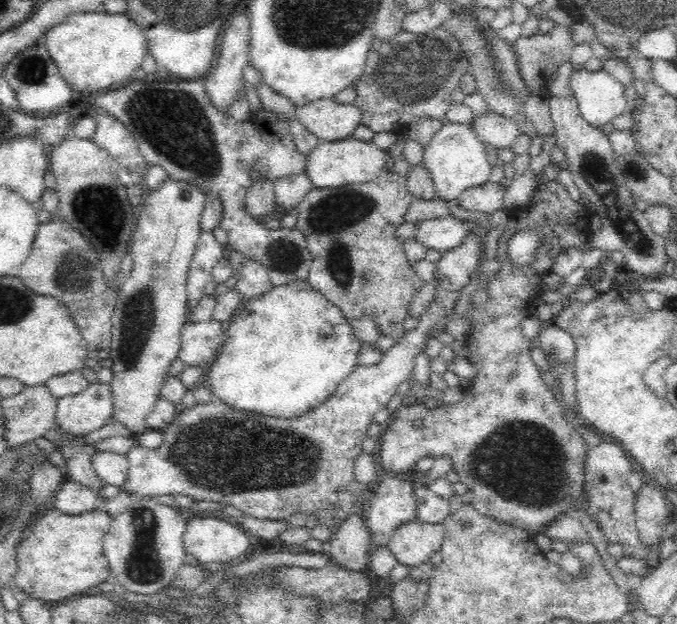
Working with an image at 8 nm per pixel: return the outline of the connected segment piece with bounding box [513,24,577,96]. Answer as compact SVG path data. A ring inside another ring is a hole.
M556 24L554 30L548 34L538 33L530 38L522 36L513 44L520 61L522 78L532 95L547 96L546 90L551 87L555 72L564 64L571 62L574 47L577 45L572 39L574 30L574 26L564 27Z

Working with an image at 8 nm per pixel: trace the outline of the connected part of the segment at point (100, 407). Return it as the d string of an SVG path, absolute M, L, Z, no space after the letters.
M91 383L84 392L59 400L57 430L72 437L86 436L104 428L114 412L114 396L109 383Z

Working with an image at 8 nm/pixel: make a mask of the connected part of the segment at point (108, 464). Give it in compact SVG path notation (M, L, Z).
M112 451L95 452L90 458L90 463L92 463L92 468L96 471L97 477L104 484L121 487L126 482L129 471L127 455Z

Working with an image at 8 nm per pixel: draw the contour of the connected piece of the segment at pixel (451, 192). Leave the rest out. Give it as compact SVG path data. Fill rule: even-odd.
M446 121L434 135L430 146L425 148L423 163L432 174L435 198L444 202L458 200L463 192L486 184L493 167L486 155L484 143L476 136L474 130L468 125Z

